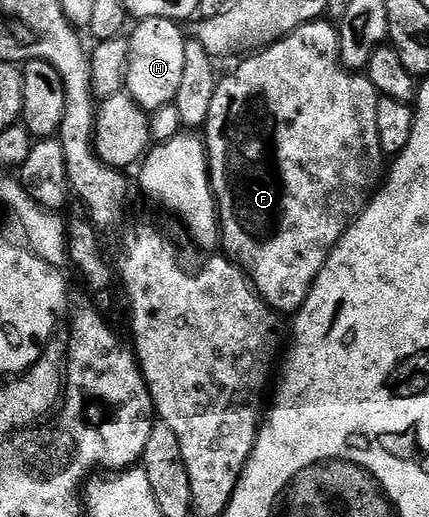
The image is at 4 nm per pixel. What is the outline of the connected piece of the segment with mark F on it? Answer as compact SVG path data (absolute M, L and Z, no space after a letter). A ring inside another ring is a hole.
M315 21L305 23L287 35L284 39L263 47L243 58L242 63L231 75L222 75L217 80L215 96L212 97L211 108L208 109L207 121L204 126L204 146L206 158L210 165L210 188L214 191L214 201L218 205L218 222L220 224L220 243L230 260L245 273L247 279L258 295L279 316L290 317L304 305L320 269L328 261L332 249L340 241L351 223L361 215L367 203L374 198L384 179L384 156L380 145L380 133L376 129L376 105L379 101L378 91L367 79L365 74L353 75L341 67L344 56L338 39L338 31L333 22Z

